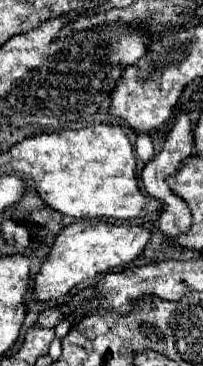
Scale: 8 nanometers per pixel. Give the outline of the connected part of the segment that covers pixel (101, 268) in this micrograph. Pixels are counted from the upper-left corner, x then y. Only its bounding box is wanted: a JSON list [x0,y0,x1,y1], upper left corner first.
[32,222,150,302]

